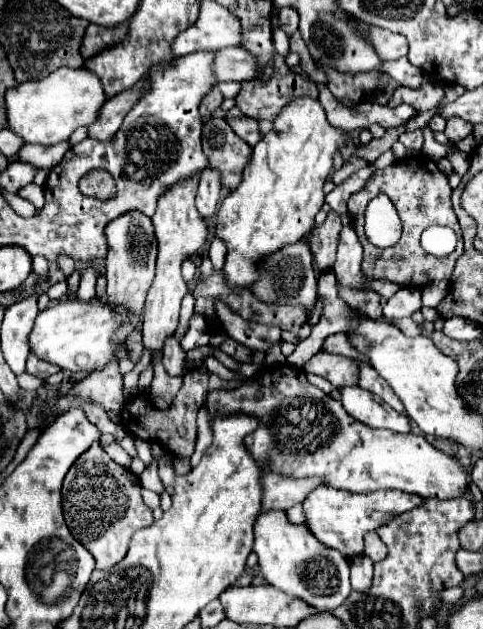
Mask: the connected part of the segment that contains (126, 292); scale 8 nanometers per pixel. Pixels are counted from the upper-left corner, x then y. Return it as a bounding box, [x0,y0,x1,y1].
[105,211,157,345]

